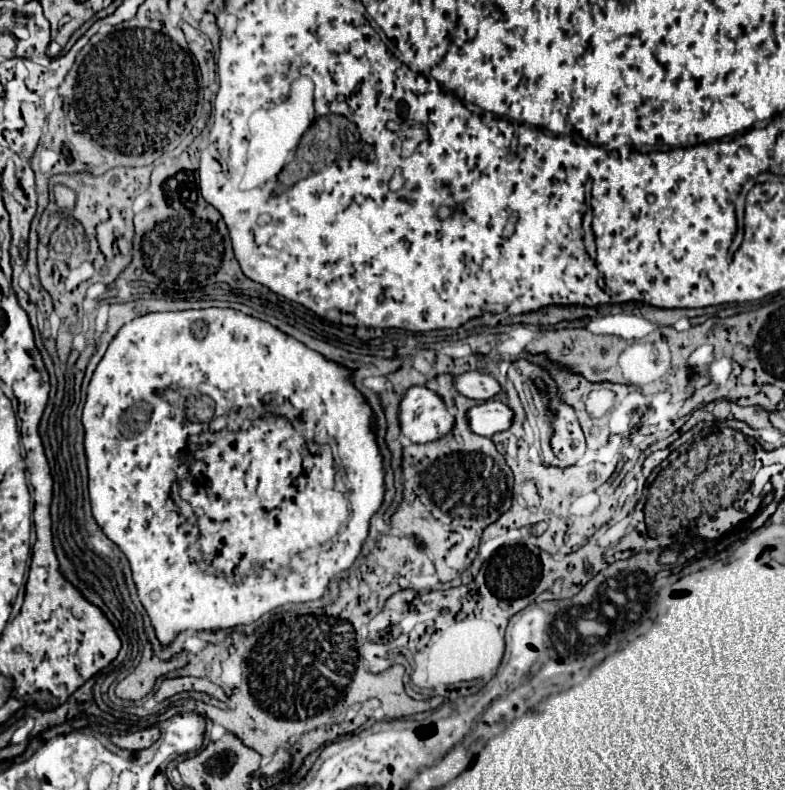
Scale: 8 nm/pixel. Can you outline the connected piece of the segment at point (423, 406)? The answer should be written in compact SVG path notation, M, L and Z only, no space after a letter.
M411 387L399 405L399 423L401 423L401 433L409 441L431 443L431 441L445 437L453 429L455 417L445 407L445 401L441 395L437 395L435 391L431 391L427 387Z

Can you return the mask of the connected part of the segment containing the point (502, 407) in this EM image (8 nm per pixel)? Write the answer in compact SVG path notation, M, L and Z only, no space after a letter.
M485 401L473 409L469 409L469 427L477 435L493 437L495 433L503 433L513 425L513 409L501 401Z

